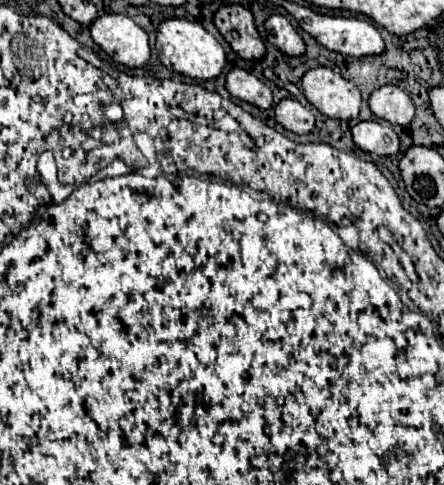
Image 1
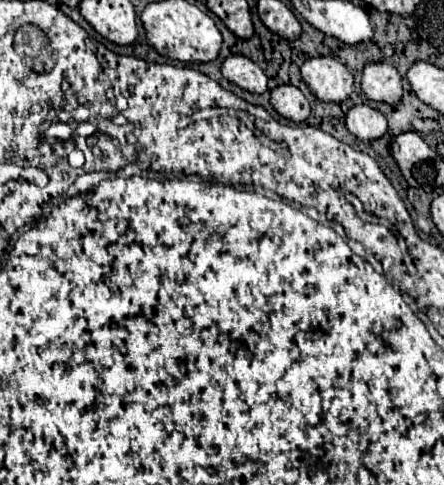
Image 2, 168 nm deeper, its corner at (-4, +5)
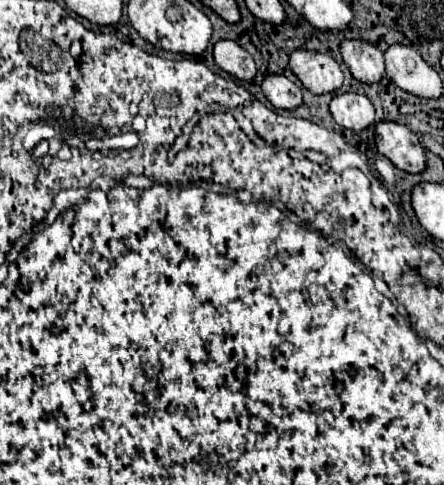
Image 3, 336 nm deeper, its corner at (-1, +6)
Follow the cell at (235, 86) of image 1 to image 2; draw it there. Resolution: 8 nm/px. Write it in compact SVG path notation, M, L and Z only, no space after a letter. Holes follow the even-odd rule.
M229 55L221 65L221 73L225 79L251 93L267 91L265 73L259 69L259 65L255 65L245 55Z

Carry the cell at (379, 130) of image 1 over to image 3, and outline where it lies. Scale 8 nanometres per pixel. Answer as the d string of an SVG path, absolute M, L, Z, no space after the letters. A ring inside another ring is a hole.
M340 94L330 102L330 114L336 124L362 132L374 124L374 106L362 94Z

